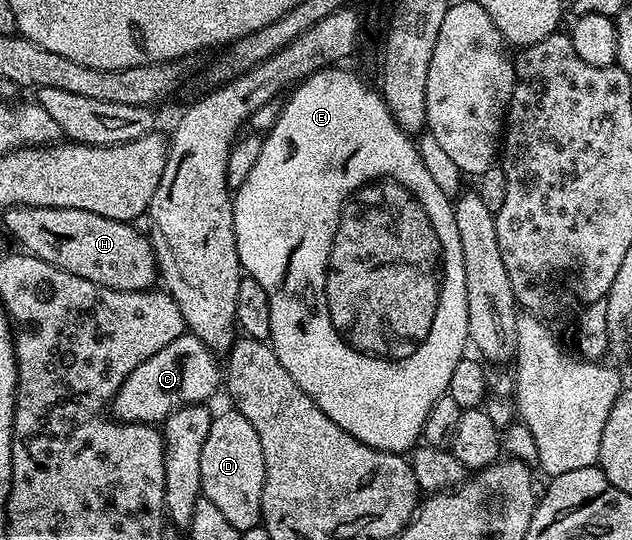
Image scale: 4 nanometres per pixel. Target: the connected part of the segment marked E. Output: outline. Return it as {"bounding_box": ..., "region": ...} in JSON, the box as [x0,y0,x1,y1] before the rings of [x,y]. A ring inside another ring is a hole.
{"bounding_box":[232,68,470,455],"region":[[[348,68],[317,70],[287,95],[288,103],[285,101],[281,105],[277,122],[263,135],[262,152],[258,152],[258,161],[254,168],[250,168],[250,176],[246,176],[242,185],[235,187],[232,199],[234,236],[241,271],[247,277],[256,278],[258,284],[266,288],[270,304],[270,345],[278,360],[282,360],[282,368],[294,376],[294,384],[298,384],[298,388],[302,388],[302,392],[306,392],[306,396],[310,396],[310,400],[314,400],[314,404],[318,404],[318,408],[322,408],[338,428],[350,432],[350,436],[362,440],[362,444],[407,455],[421,441],[426,416],[430,416],[434,400],[448,393],[450,376],[458,360],[465,357],[464,345],[467,347],[470,342],[462,245],[453,203],[449,195],[434,184],[430,172],[426,172],[426,164],[422,164],[420,147],[413,135],[397,124],[387,100],[373,83],[371,86],[354,71],[344,69]]]}

